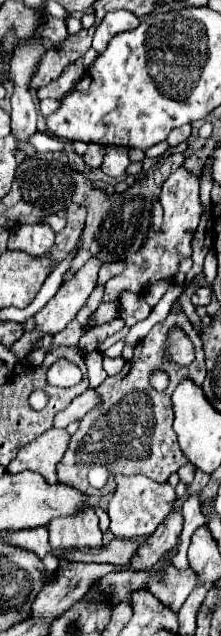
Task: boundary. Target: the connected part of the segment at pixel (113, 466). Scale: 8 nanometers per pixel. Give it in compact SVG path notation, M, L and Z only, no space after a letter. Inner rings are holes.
M175 301L169 317L163 323L157 323L149 331L149 335L135 347L133 361L125 363L119 375L107 377L97 387L101 405L83 417L79 431L71 437L69 449L59 463L59 481L69 487L81 487L83 493L87 493L89 497L109 497L115 491L113 479L109 479L101 489L91 487L87 481L87 473L91 471L91 467L105 465L111 477L141 473L151 477L157 483L167 483L169 475L187 463L185 455L179 449L177 435L173 431L173 405L171 405L171 395L183 379L191 379L195 385L203 383L205 355L203 355L203 343L199 339L199 333L189 323L187 315L181 309L181 303ZM173 327L183 329L195 347L195 359L191 365L187 365L187 371L179 371L181 365L173 363L165 353L167 335ZM155 369L163 369L169 375L169 387L165 391L155 391L149 385L149 375ZM79 479L85 479L85 481L81 483Z

